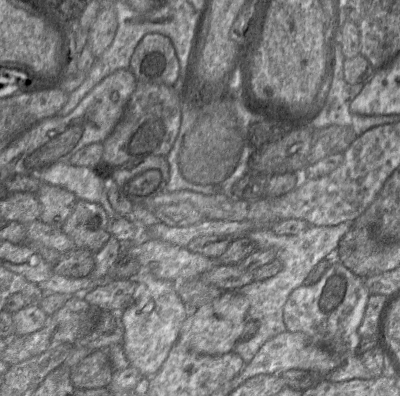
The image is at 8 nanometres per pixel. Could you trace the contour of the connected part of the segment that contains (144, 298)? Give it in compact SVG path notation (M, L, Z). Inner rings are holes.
M142 266L134 281L136 288L132 302L120 313L124 328L122 346L130 365L145 379L150 379L160 370L172 346L177 342L187 312L173 281L161 280L151 273L143 273Z

